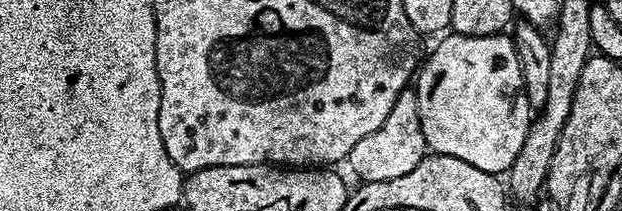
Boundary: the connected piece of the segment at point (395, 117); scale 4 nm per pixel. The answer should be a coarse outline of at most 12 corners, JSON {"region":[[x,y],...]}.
{"region":[[418,90],[397,97],[381,129],[345,163],[363,183],[417,169],[429,148]]}

